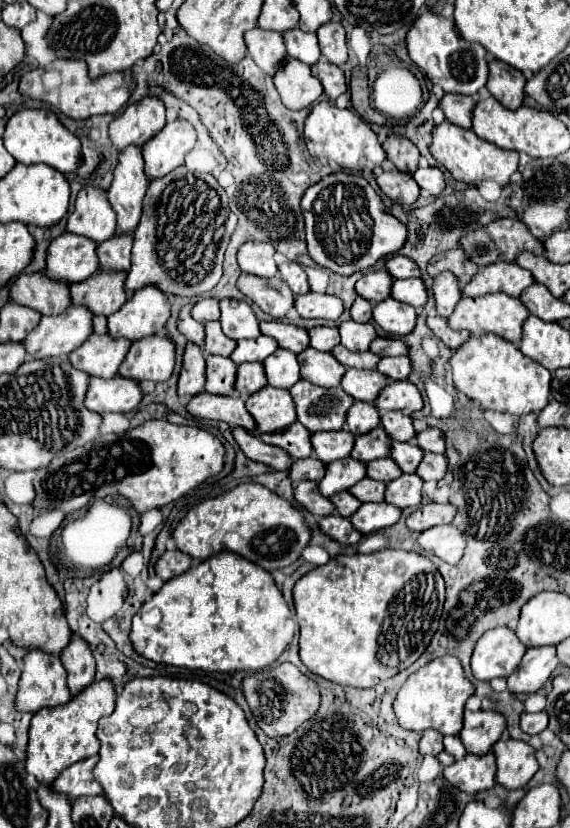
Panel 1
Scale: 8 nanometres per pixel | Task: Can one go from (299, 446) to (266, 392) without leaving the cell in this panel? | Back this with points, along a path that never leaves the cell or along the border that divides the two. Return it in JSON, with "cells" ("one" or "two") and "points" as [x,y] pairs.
{"cells":"two","points":[[259,435],[287,428],[289,427],[289,425],[295,423],[295,421],[298,421]]}

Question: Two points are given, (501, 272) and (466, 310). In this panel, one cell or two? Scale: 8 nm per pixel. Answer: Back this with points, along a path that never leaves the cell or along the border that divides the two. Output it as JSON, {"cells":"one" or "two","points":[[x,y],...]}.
{"cells":"two","points":[[464,296],[482,297],[483,295],[490,295],[493,293],[503,292],[507,295],[510,295],[511,297],[519,298]]}

